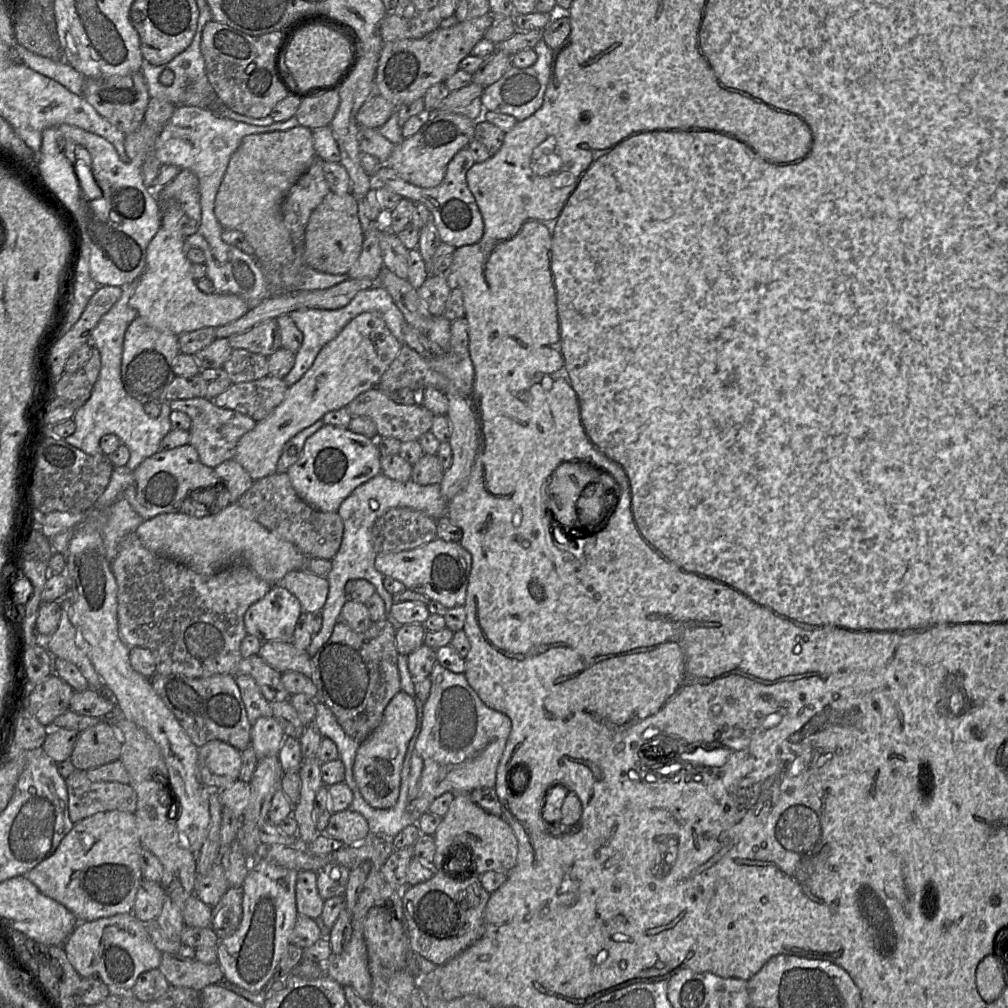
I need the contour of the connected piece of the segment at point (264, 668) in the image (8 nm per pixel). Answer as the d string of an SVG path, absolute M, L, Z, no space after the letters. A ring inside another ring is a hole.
M259 655L242 658L237 672L251 676L270 703L290 700L292 696L282 683L282 673L272 668Z

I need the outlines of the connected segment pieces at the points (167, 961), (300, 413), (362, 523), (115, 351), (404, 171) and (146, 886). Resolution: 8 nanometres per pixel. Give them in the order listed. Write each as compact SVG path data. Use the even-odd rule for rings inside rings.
M162 953L158 970L165 976L170 986L187 987L197 991L224 978L218 963L204 964L193 956L170 953Z
M364 312L356 316L322 348L308 371L288 387L281 404L243 435L233 459L254 481L275 473L285 443L327 412L346 407L362 392L377 387L401 347L402 343L392 335L380 314Z
M379 473L367 482L357 486L347 496L339 506L337 513L344 524L344 533L338 552L332 561L332 569L326 576L329 591L326 602L321 609L322 627L321 630L313 636L307 653L312 657L318 649L330 638L335 624L340 620L340 614L343 605L349 596L345 592L345 585L349 580L365 579L374 585L376 593L383 599L386 611L386 620L393 622L398 626L391 616L391 606L393 604L393 595L384 588L384 575L374 566L376 551L372 539L372 527L374 522L393 508L409 507L424 512L430 517L439 519L447 516L448 501L441 494L440 484L419 485L409 479L406 482L393 480L383 473Z
M136 281L121 286L120 299L104 314L90 335L90 343L97 348L101 355L101 370L93 386L91 396L87 402L76 410L73 421L75 432L64 440L82 450L88 455L103 454L100 440L106 434L114 434L119 437L121 444L126 445L130 451L127 467L133 471L146 458L160 451L162 439L172 430L170 414L173 411L170 401L160 404L161 412L157 418L150 418L144 411L144 404L130 397L124 390L121 380L121 363L123 355L123 343L127 328L138 316L135 309L130 307L129 300L134 293Z
M431 112L429 120L418 132L394 146L385 165L415 186L436 187L443 181L450 160L460 149L466 148L473 139L474 122L457 113Z
M143 879L136 894L132 914L140 921L154 922L164 904L164 892L160 883Z

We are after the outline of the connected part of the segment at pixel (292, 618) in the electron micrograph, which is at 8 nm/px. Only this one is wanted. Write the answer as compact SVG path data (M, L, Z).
M277 584L247 609L244 626L248 635L253 635L262 642L270 640L292 642L301 612L297 597Z

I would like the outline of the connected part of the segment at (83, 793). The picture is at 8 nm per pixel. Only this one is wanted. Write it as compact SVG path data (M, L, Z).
M75 770L65 779L68 794L68 812L71 821L75 824L80 820L96 813L106 811L122 811L134 814L136 810L136 794L127 783L119 782L93 782L86 775L86 771Z

